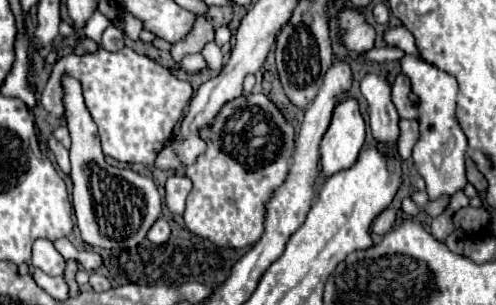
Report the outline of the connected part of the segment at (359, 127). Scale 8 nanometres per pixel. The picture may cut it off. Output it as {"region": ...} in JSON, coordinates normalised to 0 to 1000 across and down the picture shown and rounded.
{"region":[[[700,318],[671,357],[667,410],[647,462],[647,541],[655,574],[675,574],[704,554],[736,469],[736,390],[724,364],[724,331]]]}

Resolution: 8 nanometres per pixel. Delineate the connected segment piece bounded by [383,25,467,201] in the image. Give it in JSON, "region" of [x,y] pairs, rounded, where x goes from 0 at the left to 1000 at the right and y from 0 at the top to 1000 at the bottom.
{"region":[[[813,82],[780,89],[772,108],[772,128],[784,154],[800,154],[813,167],[817,187],[808,193],[808,226],[829,259],[829,298],[841,311],[845,456],[833,475],[833,534],[837,534],[845,574],[861,600],[857,626],[869,659],[897,646],[897,639],[913,639],[942,607],[942,587],[938,587],[942,456],[917,397],[921,266],[913,246],[905,246],[849,193],[845,161],[837,161],[837,121],[829,121],[829,108]]]}

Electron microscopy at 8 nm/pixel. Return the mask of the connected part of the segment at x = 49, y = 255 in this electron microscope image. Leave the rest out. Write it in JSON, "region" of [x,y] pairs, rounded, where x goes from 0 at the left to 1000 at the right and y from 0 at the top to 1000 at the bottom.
{"region":[[[75,784],[71,790],[63,862],[67,862],[67,875],[79,875],[99,902],[127,902],[127,882],[135,869],[127,836],[95,784]]]}

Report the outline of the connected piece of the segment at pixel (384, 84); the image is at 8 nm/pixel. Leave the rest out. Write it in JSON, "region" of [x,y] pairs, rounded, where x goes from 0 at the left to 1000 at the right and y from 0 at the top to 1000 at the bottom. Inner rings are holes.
{"region":[[[736,246],[728,305],[744,338],[744,410],[756,469],[796,482],[804,462],[804,377],[788,331],[788,279],[772,246]]]}

